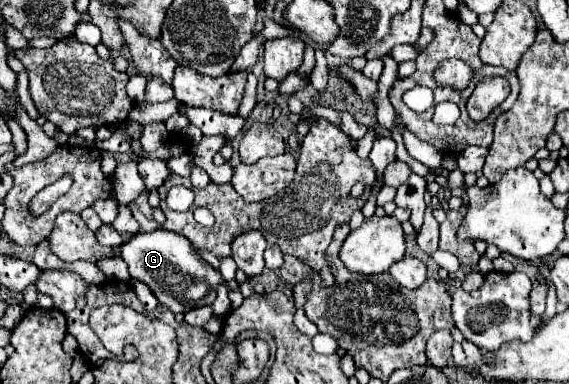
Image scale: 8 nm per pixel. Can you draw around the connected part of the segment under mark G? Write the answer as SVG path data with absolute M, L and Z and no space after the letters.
M168 229L136 233L130 241L120 245L120 257L126 261L130 277L148 285L154 297L172 313L188 313L190 309L212 305L216 289L222 283L220 273L200 257L190 241Z

